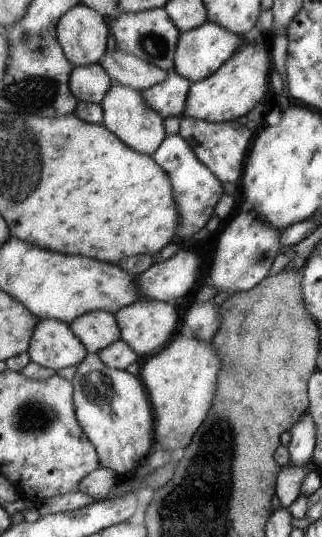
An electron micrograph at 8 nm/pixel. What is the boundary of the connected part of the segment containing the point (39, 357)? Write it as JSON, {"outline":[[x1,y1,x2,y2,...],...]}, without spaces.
{"outline":[[39,319,27,354,31,362,55,371,66,366,77,366,88,355,88,350,68,323]]}

